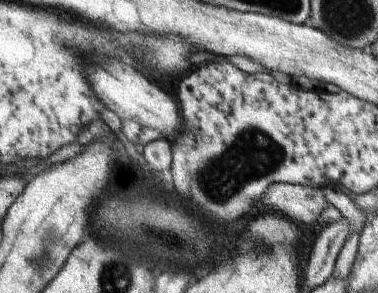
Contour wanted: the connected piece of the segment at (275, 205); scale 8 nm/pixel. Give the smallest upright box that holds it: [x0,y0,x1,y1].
[260,183,330,224]

